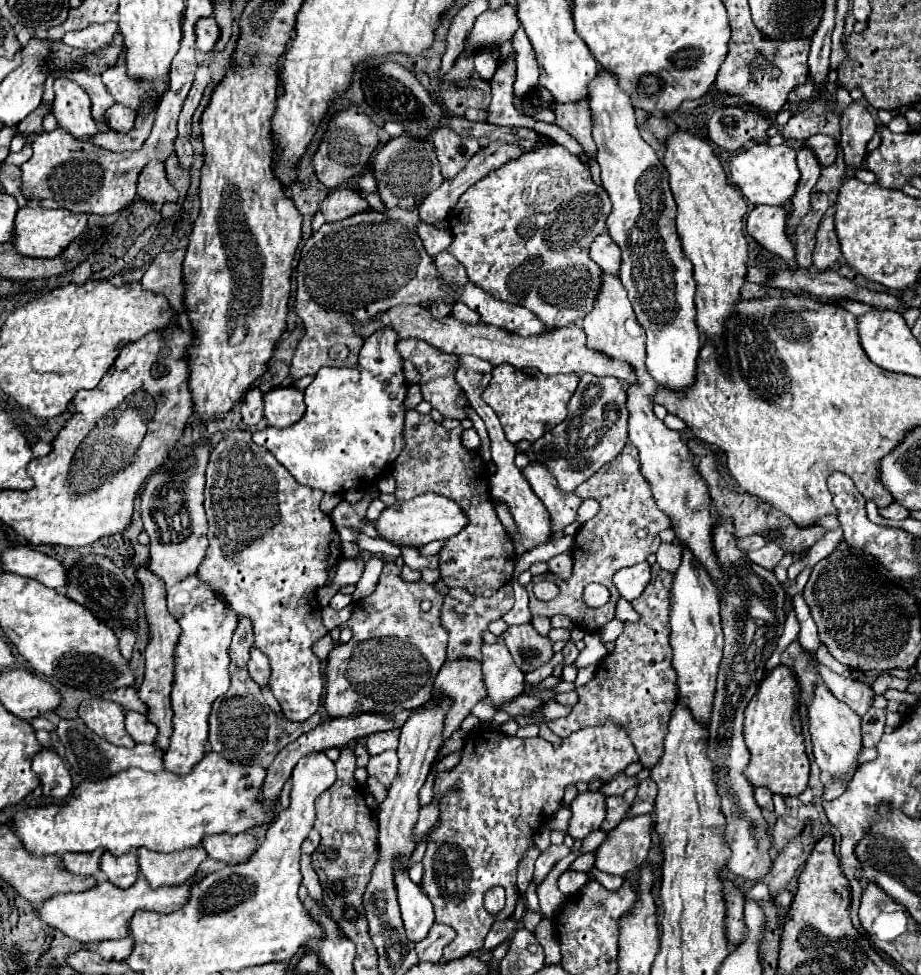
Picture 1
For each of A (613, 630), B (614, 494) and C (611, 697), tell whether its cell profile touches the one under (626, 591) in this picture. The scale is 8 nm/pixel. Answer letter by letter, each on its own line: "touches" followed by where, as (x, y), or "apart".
A: apart
B: touches (622, 568)
C: touches (642, 592)

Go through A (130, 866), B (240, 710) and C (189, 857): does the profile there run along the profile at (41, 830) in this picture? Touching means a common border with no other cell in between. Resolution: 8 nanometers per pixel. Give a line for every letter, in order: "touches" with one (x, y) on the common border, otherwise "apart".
A: touches (120, 854)
B: touches (236, 762)
C: touches (159, 851)

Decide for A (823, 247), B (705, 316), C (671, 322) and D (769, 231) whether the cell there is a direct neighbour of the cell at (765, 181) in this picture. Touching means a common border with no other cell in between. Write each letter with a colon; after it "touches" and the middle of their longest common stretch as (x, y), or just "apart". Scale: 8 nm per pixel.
A: apart
B: touches (736, 187)
C: apart
D: touches (772, 205)

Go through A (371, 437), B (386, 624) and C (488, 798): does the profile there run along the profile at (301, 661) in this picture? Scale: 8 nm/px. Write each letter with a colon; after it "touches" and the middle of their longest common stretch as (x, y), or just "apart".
A: touches (284, 466)
B: touches (325, 687)
C: apart

